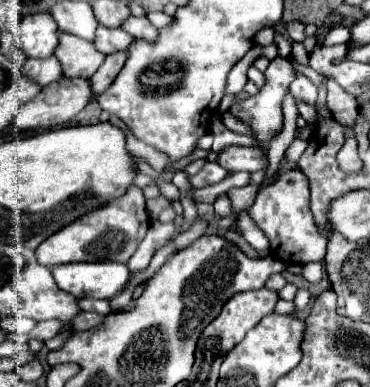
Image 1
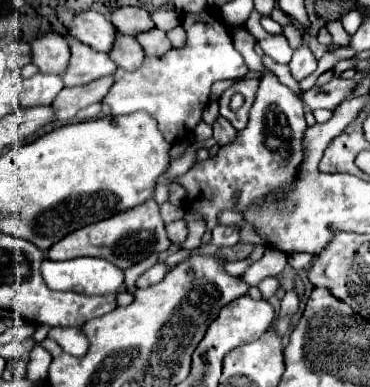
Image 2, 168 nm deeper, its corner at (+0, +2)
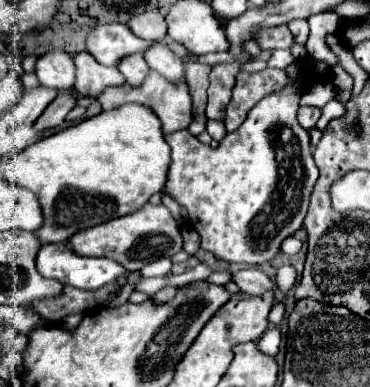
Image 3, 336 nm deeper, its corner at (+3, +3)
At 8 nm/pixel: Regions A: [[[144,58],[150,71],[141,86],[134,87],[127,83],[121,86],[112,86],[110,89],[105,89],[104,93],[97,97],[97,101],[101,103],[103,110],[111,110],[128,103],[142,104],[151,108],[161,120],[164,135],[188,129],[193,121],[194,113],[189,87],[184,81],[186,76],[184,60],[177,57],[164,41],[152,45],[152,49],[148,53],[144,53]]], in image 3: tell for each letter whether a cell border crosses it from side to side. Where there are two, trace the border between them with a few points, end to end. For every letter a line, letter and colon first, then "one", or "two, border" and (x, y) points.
A: two, border (150, 70), (154, 69), (174, 84), (181, 80), (183, 81)

